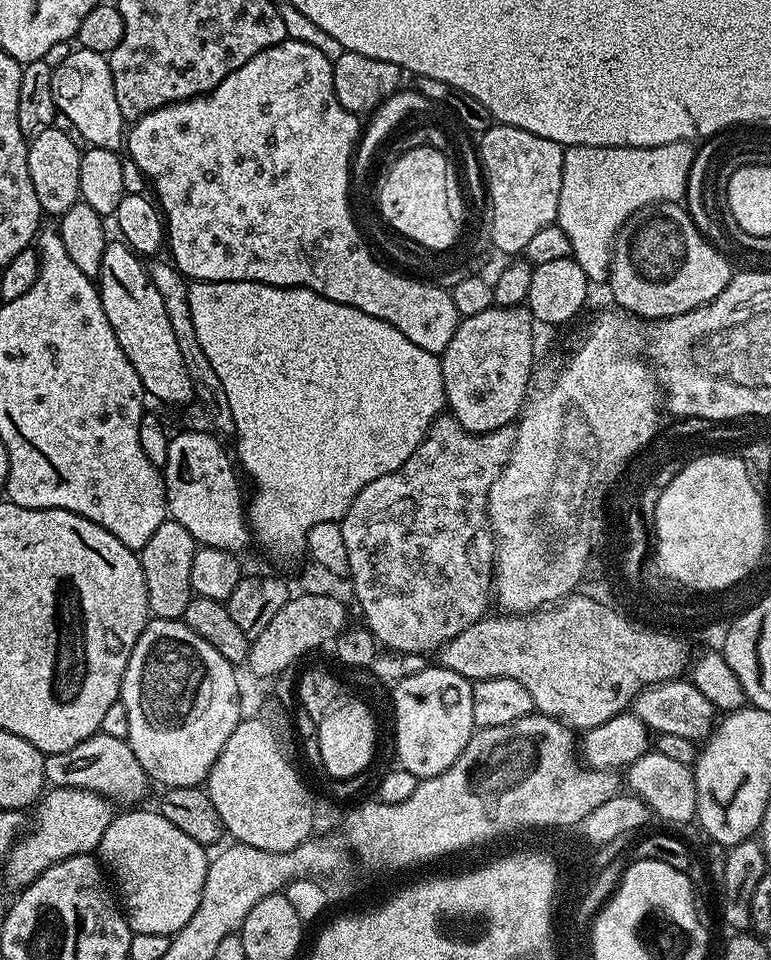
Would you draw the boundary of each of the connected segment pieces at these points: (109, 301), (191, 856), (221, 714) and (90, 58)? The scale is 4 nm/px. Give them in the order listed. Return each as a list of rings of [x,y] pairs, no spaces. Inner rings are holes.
[[[113,239],[106,246],[98,287],[106,322],[110,322],[114,338],[118,338],[118,346],[122,346],[130,366],[134,366],[134,374],[138,374],[145,393],[164,404],[191,401],[190,374],[186,374],[186,362],[182,362],[182,353],[178,351],[162,294],[158,294],[158,286],[148,277],[145,261],[123,239]]]
[[[124,810],[113,815],[110,826],[106,826],[106,834],[102,834],[102,842],[98,849],[99,859],[103,867],[110,873],[111,879],[116,879],[115,887],[120,887],[122,908],[126,913],[128,925],[135,934],[162,934],[166,937],[175,936],[198,910],[198,902],[202,902],[202,886],[206,886],[206,870],[210,859],[205,845],[194,842],[194,838],[182,834],[178,826],[166,822],[159,811],[136,812],[140,810]]]
[[[149,619],[130,654],[119,699],[126,706],[130,718],[128,745],[130,750],[134,750],[134,758],[138,758],[149,781],[156,783],[157,780],[164,784],[165,789],[200,786],[207,781],[218,754],[222,754],[226,746],[226,738],[234,734],[242,719],[236,672],[237,669],[226,662],[210,642],[198,638],[194,630],[185,626],[183,619]]]
[[[81,47],[69,51],[66,60],[53,69],[51,93],[54,94],[57,111],[70,118],[87,145],[115,152],[121,149],[126,134],[126,121],[118,108],[113,72],[103,53]]]

